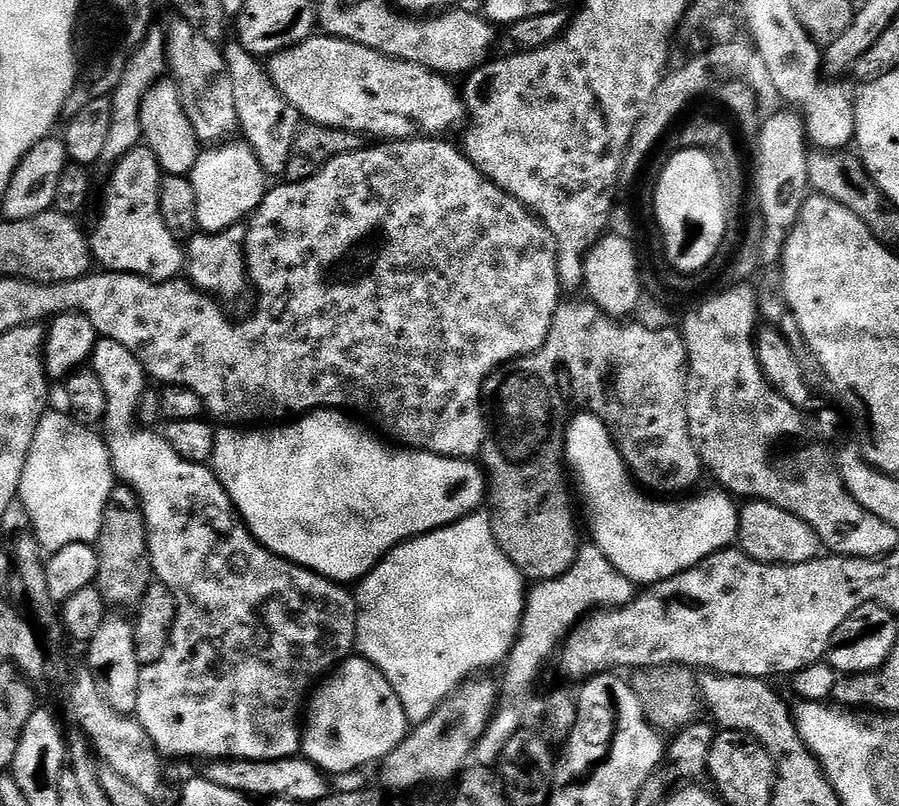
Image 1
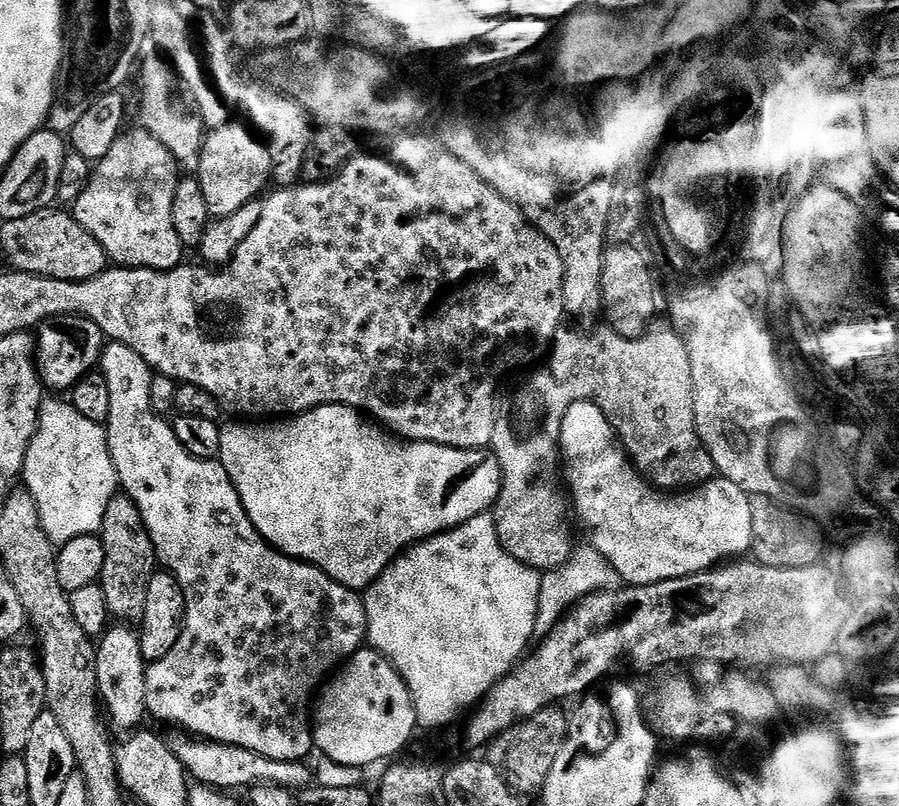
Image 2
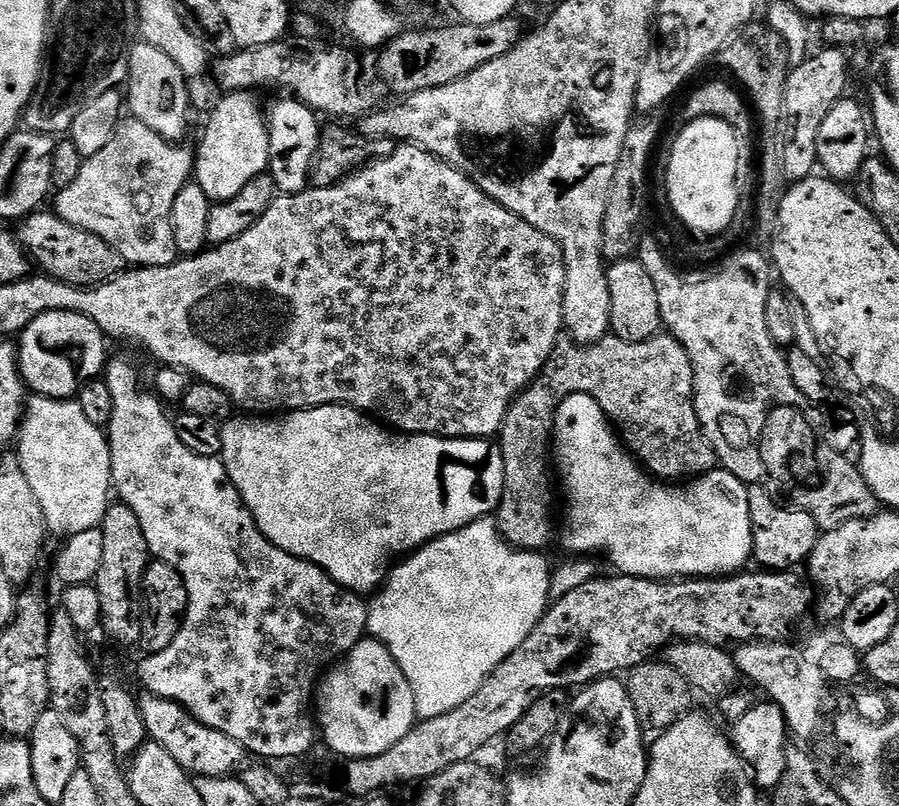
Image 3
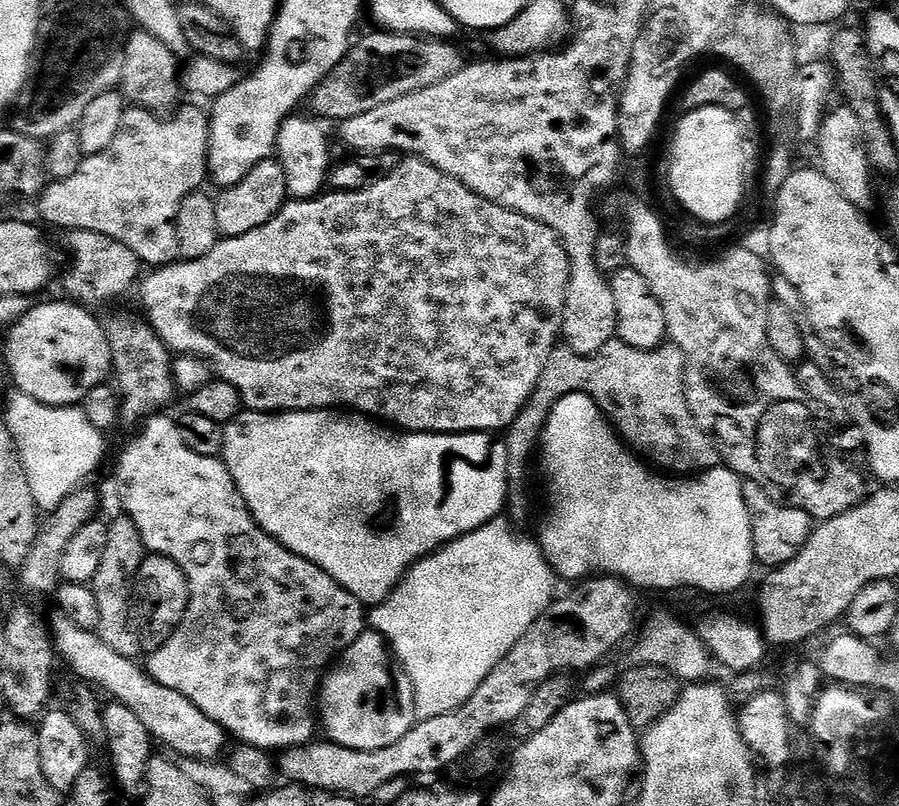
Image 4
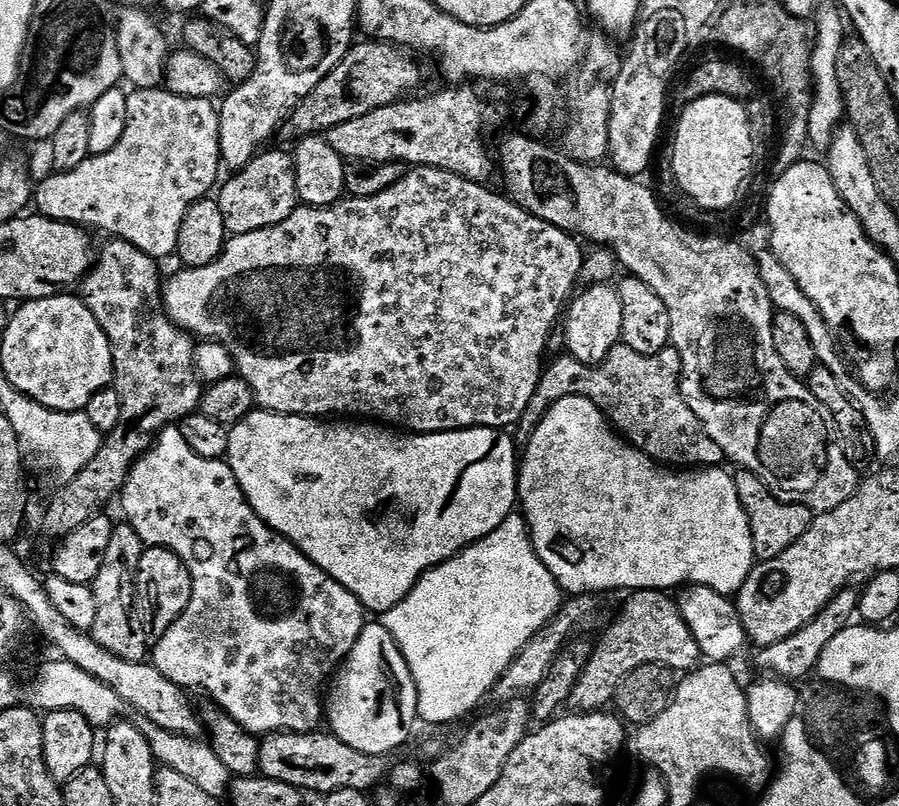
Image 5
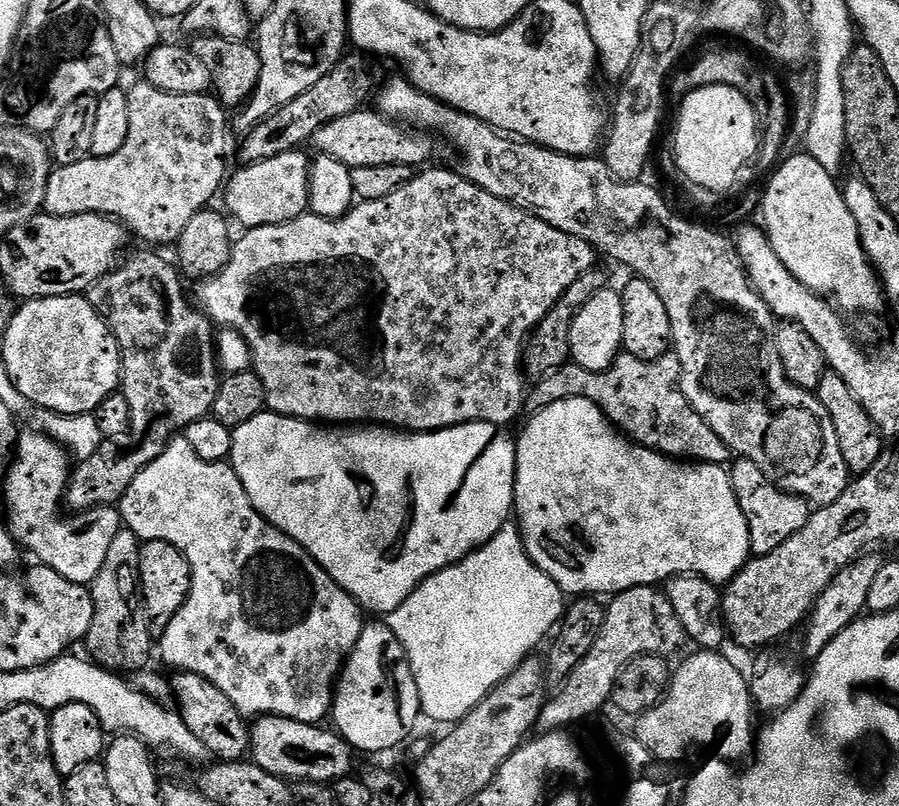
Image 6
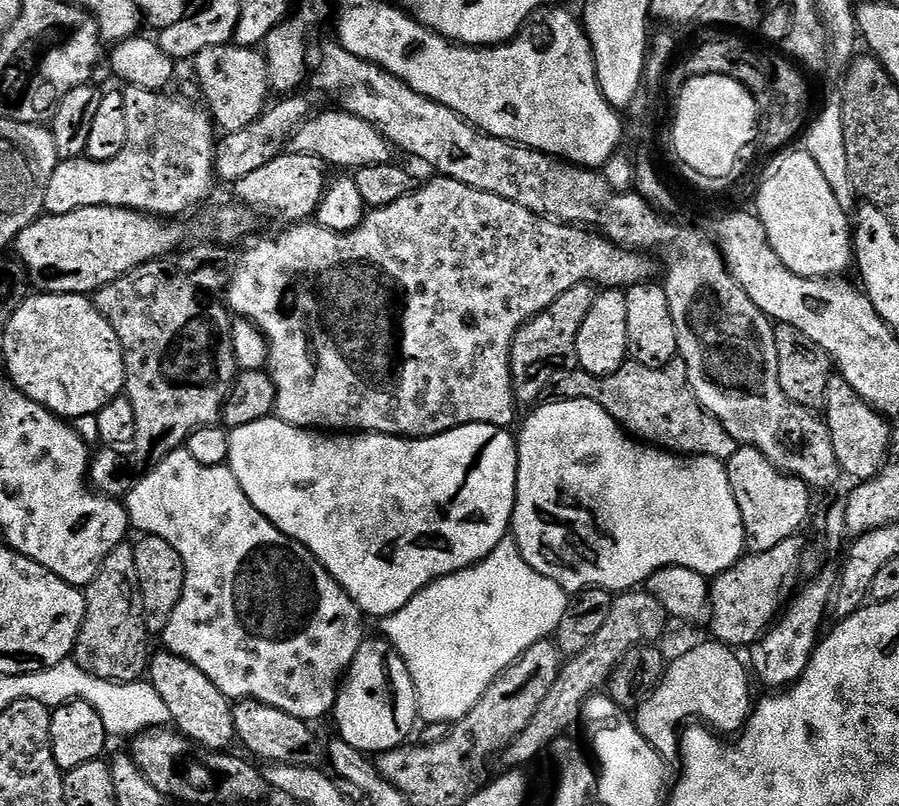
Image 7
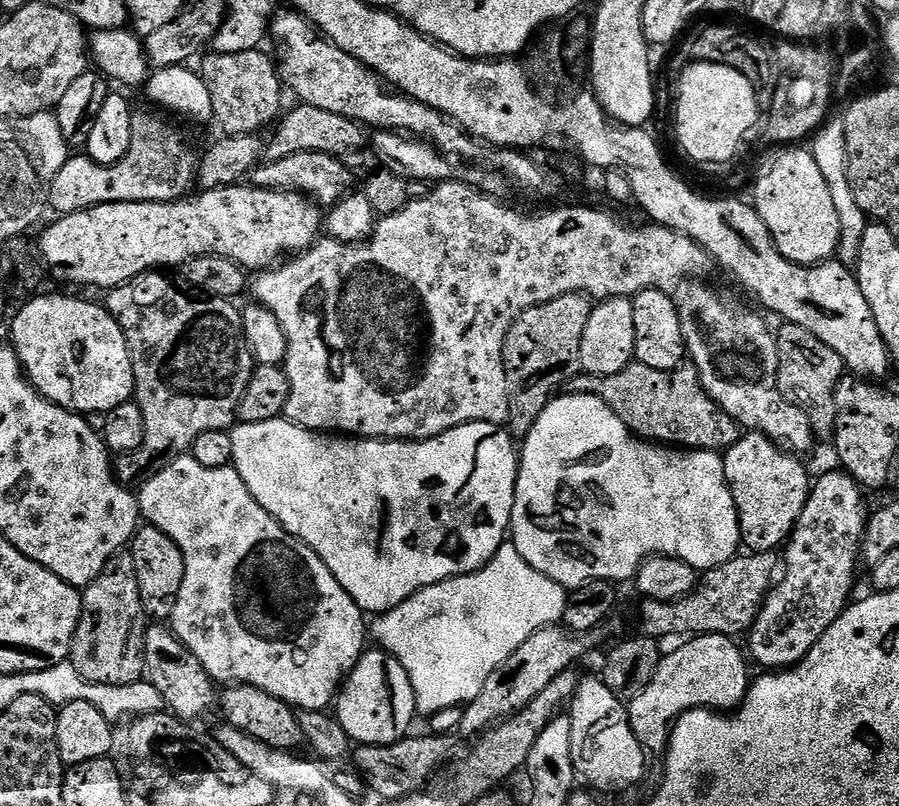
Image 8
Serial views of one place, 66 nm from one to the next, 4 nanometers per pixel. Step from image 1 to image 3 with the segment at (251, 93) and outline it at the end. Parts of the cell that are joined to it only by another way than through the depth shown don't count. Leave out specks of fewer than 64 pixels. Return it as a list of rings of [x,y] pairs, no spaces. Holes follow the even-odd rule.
[[[287,98],[280,100],[266,112],[270,134],[270,162],[268,172],[276,183],[277,193],[293,196],[309,187],[310,177],[320,155],[321,117],[301,100]]]

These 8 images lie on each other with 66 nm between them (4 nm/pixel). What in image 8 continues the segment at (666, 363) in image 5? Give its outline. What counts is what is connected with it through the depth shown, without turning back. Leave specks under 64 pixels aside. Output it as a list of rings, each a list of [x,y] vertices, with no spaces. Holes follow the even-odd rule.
[[[635,362],[626,365],[618,374],[609,376],[575,376],[570,385],[572,392],[591,394],[602,398],[635,436],[642,440],[681,450],[723,453],[740,439],[742,429],[702,386],[696,369],[681,366],[672,372],[650,370],[650,366]]]

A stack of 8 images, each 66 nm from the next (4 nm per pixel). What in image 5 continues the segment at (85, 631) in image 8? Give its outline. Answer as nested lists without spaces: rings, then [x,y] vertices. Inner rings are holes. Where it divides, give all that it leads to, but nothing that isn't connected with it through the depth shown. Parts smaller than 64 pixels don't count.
[[[127,522],[117,523],[110,534],[102,566],[90,585],[94,602],[98,606],[98,614],[94,614],[94,626],[90,629],[90,635],[94,642],[98,642],[98,646],[110,650],[110,654],[118,654],[118,658],[126,658],[126,662],[145,662],[150,656],[150,641],[134,611],[138,561],[142,559],[145,547],[142,538],[138,538],[136,531]]]

